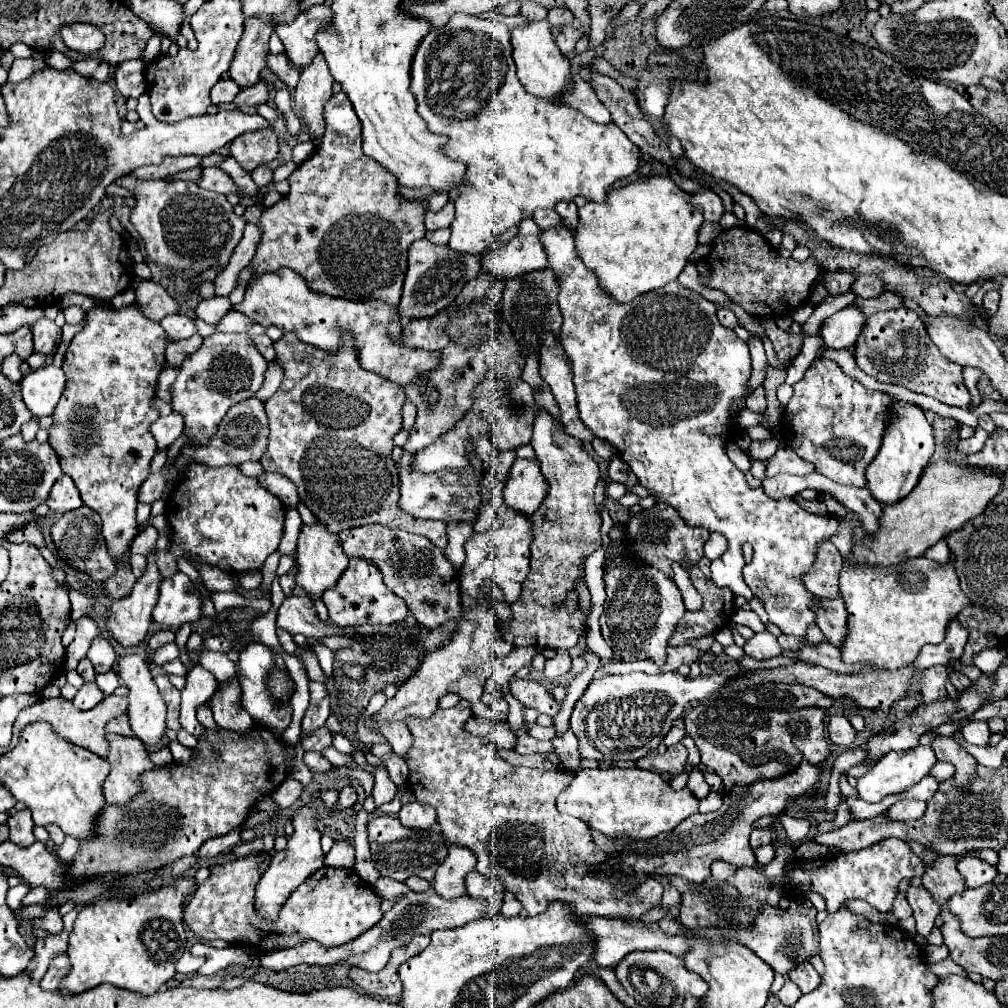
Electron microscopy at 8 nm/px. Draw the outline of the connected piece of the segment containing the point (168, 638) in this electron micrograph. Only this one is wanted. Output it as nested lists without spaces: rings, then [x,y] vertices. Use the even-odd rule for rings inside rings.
[[[164,628],[164,630],[156,630],[156,632],[152,634],[152,638],[150,638],[148,646],[150,646],[150,650],[156,650],[156,648],[160,648],[162,644],[172,642],[172,640],[174,640],[174,630]]]

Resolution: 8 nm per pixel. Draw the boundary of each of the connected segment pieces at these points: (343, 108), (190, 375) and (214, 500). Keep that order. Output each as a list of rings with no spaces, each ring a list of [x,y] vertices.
[[[344,92],[340,94],[334,94],[328,104],[326,104],[326,134],[322,138],[322,144],[320,148],[316,148],[316,152],[306,160],[302,162],[294,174],[288,178],[290,182],[290,192],[280,200],[276,202],[274,206],[266,208],[262,218],[260,218],[260,228],[262,228],[262,240],[258,244],[258,250],[256,250],[256,256],[252,260],[252,266],[254,266],[254,274],[264,274],[264,272],[274,272],[278,268],[290,268],[294,270],[296,274],[300,274],[308,286],[314,290],[314,292],[320,292],[320,294],[328,294],[328,296],[334,296],[334,298],[346,298],[346,300],[382,300],[382,302],[388,302],[388,304],[398,304],[400,302],[400,296],[402,296],[402,282],[404,282],[404,272],[406,272],[406,262],[408,262],[408,246],[418,240],[418,238],[424,238],[426,236],[426,226],[424,226],[424,216],[428,212],[428,206],[420,200],[406,200],[398,194],[398,180],[396,176],[392,176],[388,170],[384,170],[384,166],[380,166],[376,160],[364,156],[362,148],[360,148],[360,118],[356,116],[354,108],[352,108],[352,102],[348,100],[348,96],[344,96]]]
[[[216,332],[204,338],[200,350],[184,360],[180,374],[172,384],[172,408],[184,416],[184,434],[188,434],[190,440],[206,444],[228,408],[254,396],[254,392],[262,386],[264,370],[266,360],[256,350],[252,340],[248,340],[248,336]]]
[[[192,462],[184,478],[172,490],[164,514],[174,530],[174,544],[170,552],[156,552],[156,564],[166,578],[176,572],[174,558],[184,554],[228,572],[260,570],[264,560],[278,550],[284,536],[286,508],[266,488],[260,488],[256,478],[244,476],[232,464],[210,468]]]

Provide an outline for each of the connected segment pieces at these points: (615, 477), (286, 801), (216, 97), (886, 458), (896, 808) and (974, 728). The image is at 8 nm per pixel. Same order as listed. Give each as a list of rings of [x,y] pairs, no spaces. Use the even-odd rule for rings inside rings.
[[[614,456],[614,458],[610,460],[610,464],[608,464],[608,478],[610,478],[612,482],[624,484],[628,492],[632,492],[632,494],[636,494],[636,496],[640,496],[640,498],[646,498],[646,496],[652,494],[652,492],[648,492],[648,490],[638,482],[638,478],[634,476],[634,472],[632,472],[618,456]]]
[[[296,778],[284,780],[284,784],[280,784],[280,788],[276,788],[276,792],[272,794],[272,800],[280,806],[280,808],[290,808],[296,800],[300,800],[302,792],[304,792],[304,784],[298,782]]]
[[[222,78],[222,80],[218,80],[218,84],[212,88],[210,100],[212,100],[214,104],[232,102],[232,100],[238,96],[240,90],[242,90],[242,88],[240,88],[238,84],[234,84],[230,78]]]
[[[894,402],[892,404],[896,420],[892,420],[886,428],[882,448],[872,460],[872,464],[866,468],[866,480],[868,480],[868,490],[870,494],[882,504],[896,504],[902,498],[906,498],[918,484],[922,470],[930,462],[934,454],[934,436],[932,436],[932,426],[928,418],[924,416],[922,408],[910,402]]]
[[[898,800],[886,810],[890,820],[916,820],[926,812],[926,802],[922,800]]]
[[[964,718],[964,720],[958,720],[958,724],[960,724],[960,732],[966,738],[966,742],[978,744],[978,746],[986,746],[988,744],[988,736],[990,736],[988,722]]]

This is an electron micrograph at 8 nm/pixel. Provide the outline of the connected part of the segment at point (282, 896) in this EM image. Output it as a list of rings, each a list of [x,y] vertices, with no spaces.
[[[310,802],[302,806],[294,816],[292,816],[292,826],[294,834],[288,836],[288,846],[282,852],[276,852],[272,856],[272,862],[268,870],[262,874],[258,886],[256,886],[256,910],[262,912],[264,918],[276,918],[276,912],[282,908],[284,900],[290,896],[292,890],[296,890],[312,872],[324,866],[324,852],[320,848],[320,830],[316,824],[316,806]]]

